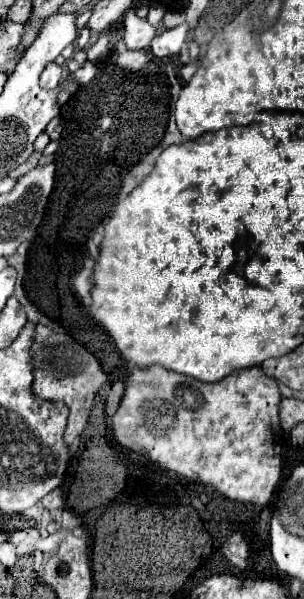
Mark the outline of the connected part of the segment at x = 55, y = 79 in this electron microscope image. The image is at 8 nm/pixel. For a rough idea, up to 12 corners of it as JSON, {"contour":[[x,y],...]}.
{"contour":[[48,63],[40,75],[44,89],[54,89],[62,79],[62,67]]}

